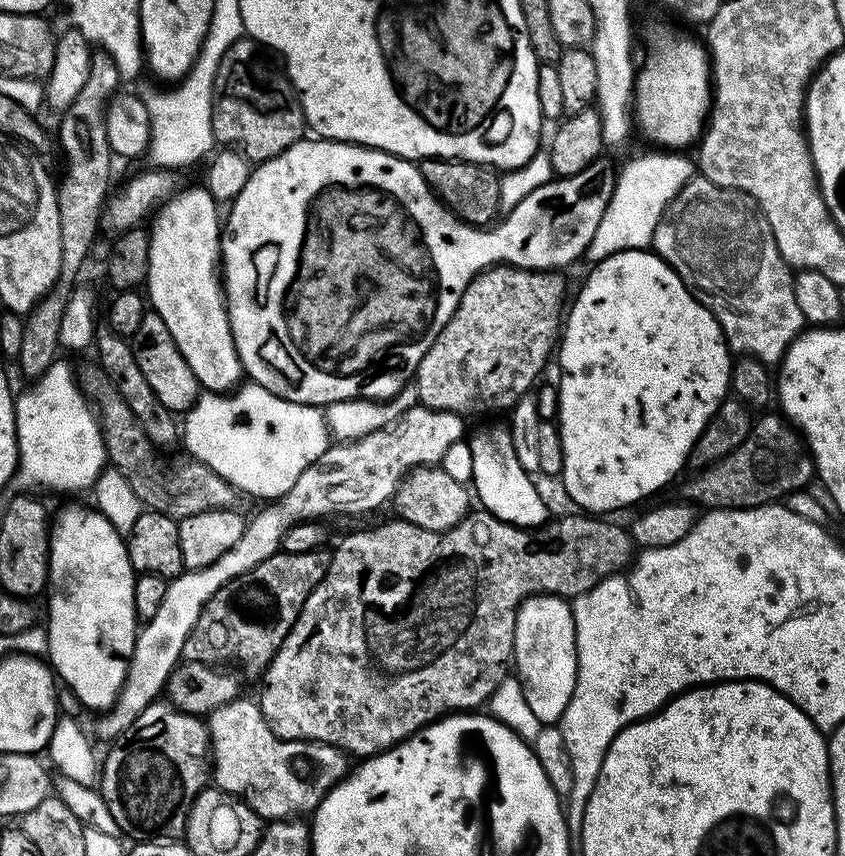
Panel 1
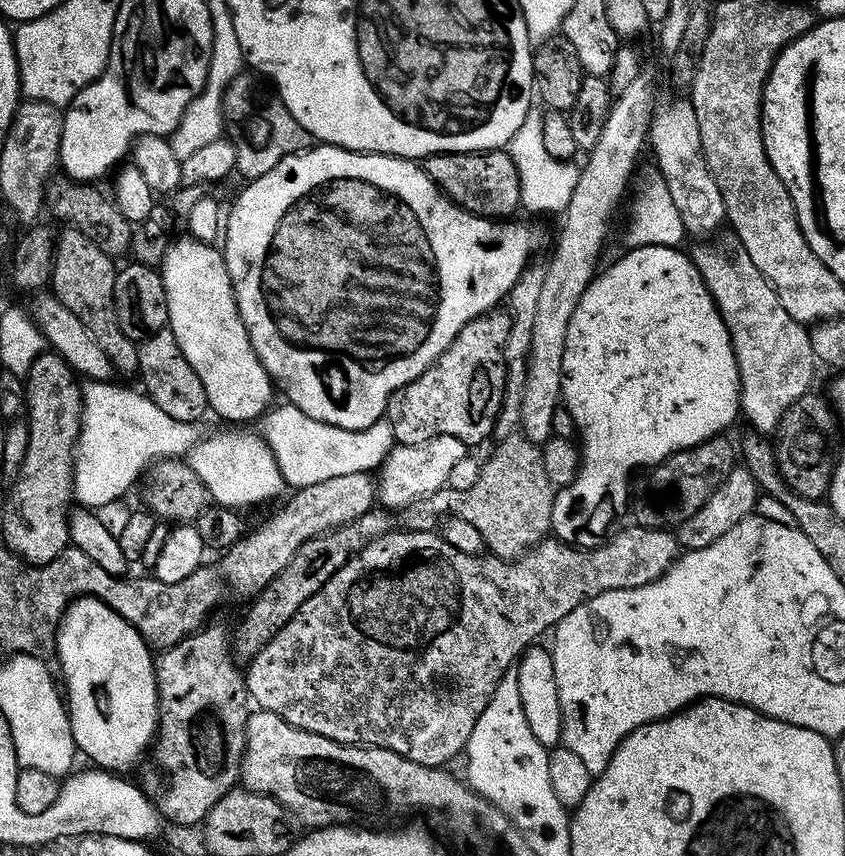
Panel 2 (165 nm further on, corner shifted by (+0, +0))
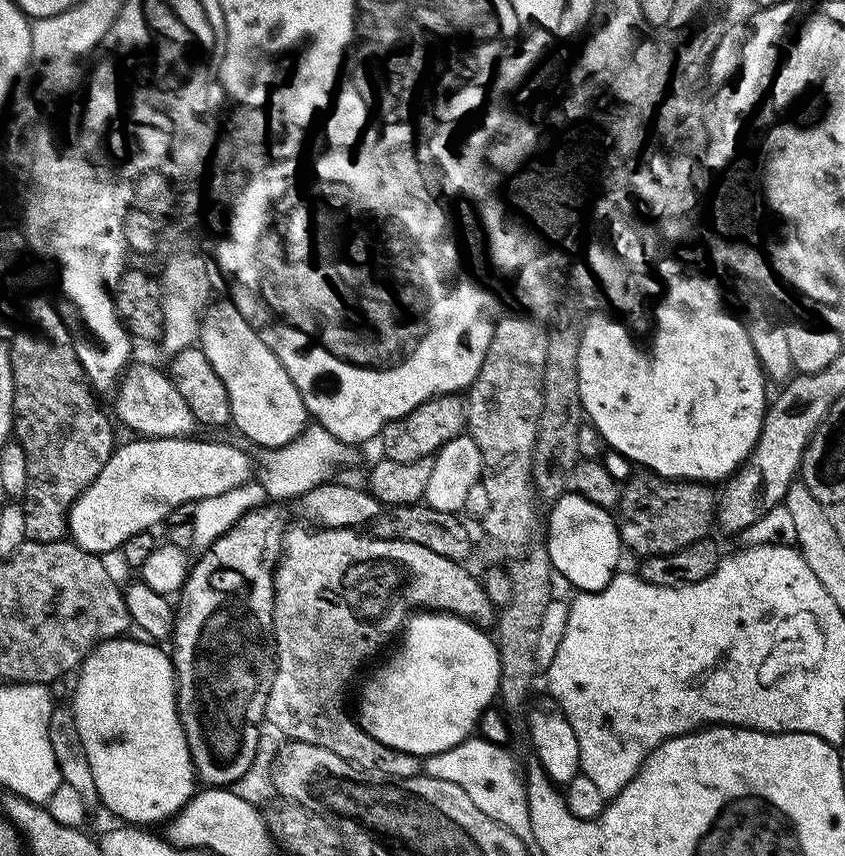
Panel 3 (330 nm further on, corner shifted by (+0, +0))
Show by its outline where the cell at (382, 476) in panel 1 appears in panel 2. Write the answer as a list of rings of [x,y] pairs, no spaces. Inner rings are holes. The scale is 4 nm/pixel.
[[[435,436],[421,444],[396,444],[378,469],[379,503],[389,510],[399,510],[442,490],[450,478],[450,470],[462,462],[465,454],[466,445],[453,436]]]

